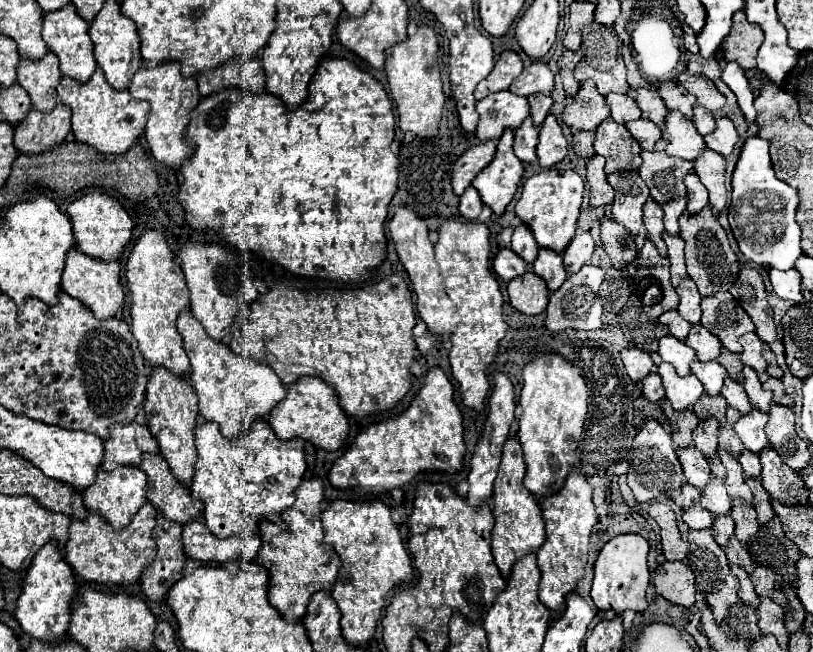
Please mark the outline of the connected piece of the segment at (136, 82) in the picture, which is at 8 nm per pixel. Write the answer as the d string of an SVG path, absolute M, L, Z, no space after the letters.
M166 60L154 68L146 68L144 64L138 68L138 72L132 76L130 82L130 94L138 100L150 102L150 112L148 112L148 122L146 122L146 142L152 150L152 156L162 162L164 166L178 168L192 152L194 148L184 142L184 128L190 120L190 110L195 108L200 102L200 92L196 86L194 76L184 76L180 70L178 60Z

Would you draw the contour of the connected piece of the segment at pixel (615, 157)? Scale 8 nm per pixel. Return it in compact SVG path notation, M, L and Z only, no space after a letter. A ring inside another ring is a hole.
M606 118L596 130L594 150L606 158L606 174L616 170L640 170L640 144L632 138L626 126Z

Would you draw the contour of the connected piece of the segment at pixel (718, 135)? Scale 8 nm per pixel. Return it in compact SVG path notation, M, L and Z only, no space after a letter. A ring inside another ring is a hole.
M718 118L714 134L706 136L704 140L706 140L706 146L710 150L714 150L714 152L718 152L722 156L730 156L740 138L738 138L738 132L736 132L736 128L734 128L730 118Z

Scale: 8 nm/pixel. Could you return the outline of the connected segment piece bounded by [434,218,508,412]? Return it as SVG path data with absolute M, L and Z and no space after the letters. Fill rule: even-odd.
M442 218L438 230L438 242L434 244L436 262L444 276L446 294L458 308L458 324L450 338L450 364L456 378L462 400L466 406L482 412L490 390L486 368L492 364L498 350L498 342L506 334L506 322L502 320L502 294L496 276L490 272L490 230L482 222L458 222L456 218Z

